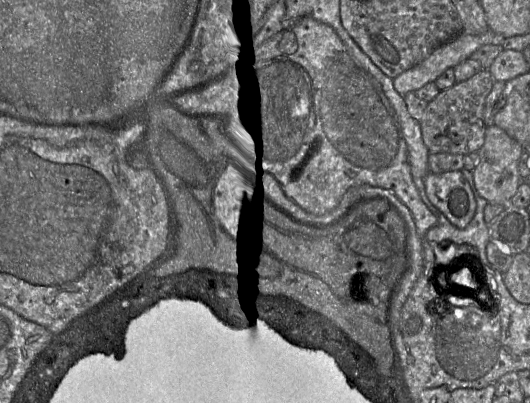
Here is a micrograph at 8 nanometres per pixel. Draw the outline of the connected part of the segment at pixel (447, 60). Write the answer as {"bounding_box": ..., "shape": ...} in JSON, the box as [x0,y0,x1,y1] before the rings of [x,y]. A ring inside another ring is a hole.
{"bounding_box":[393,30,499,95],"shape":[[[491,30],[479,35],[464,31],[437,47],[425,60],[393,78],[395,90],[405,95],[435,80],[447,69],[470,58],[473,52],[485,44],[499,44]]]}

